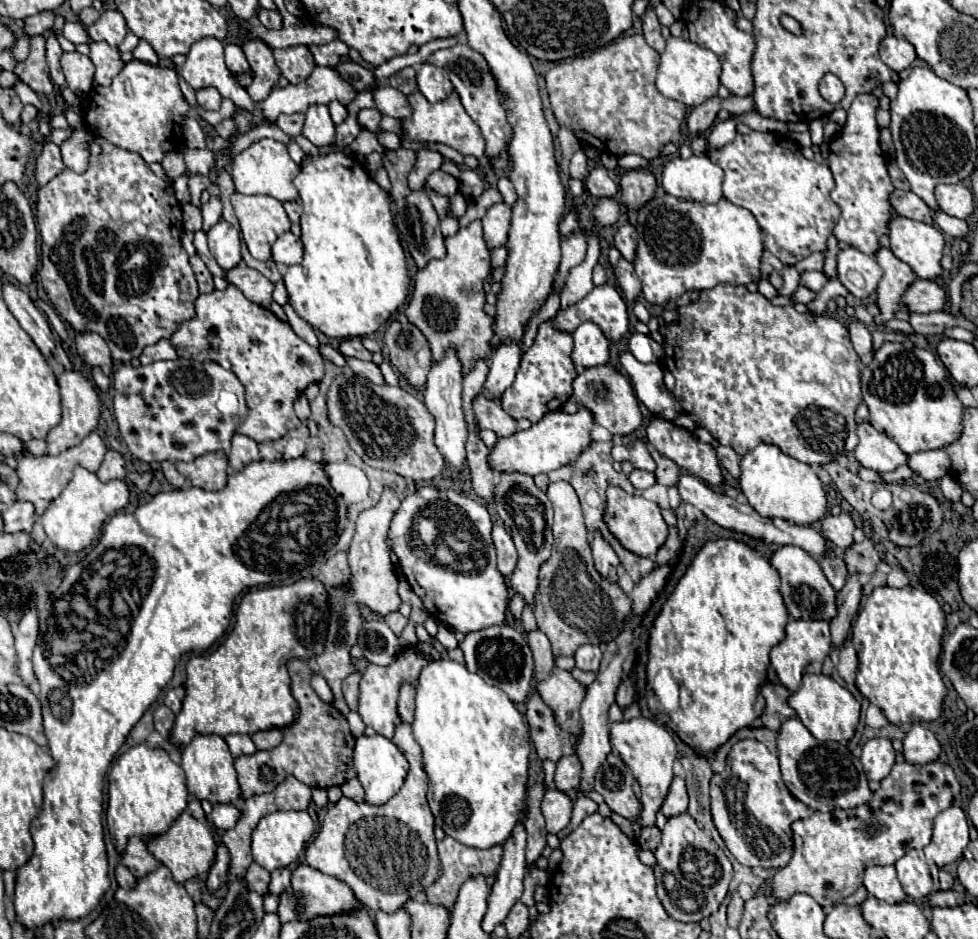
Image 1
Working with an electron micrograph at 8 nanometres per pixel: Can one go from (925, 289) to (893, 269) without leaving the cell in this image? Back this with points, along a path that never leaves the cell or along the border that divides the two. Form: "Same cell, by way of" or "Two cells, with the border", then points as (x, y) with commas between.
Two cells, with the border (907, 310), (907, 306), (906, 303), (903, 301), (903, 297), (904, 294), (906, 294), (906, 292), (908, 291), (908, 288), (917, 279)

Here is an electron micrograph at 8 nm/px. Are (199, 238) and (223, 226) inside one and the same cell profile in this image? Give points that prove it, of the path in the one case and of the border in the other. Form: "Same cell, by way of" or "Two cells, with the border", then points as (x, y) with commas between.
Two cells, with the border (206, 234), (207, 243), (210, 252), (212, 253), (212, 256), (216, 259), (216, 262), (226, 271)

